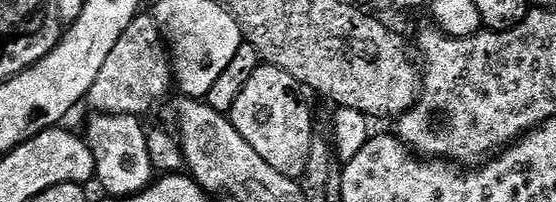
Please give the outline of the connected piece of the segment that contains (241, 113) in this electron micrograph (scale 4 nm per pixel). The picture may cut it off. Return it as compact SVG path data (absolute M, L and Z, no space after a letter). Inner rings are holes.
M260 63L259 68L253 70L253 78L245 82L245 90L237 94L237 102L233 102L229 113L237 134L241 134L241 138L245 138L245 142L249 142L249 146L253 146L253 150L257 150L257 154L261 154L261 158L265 158L265 162L273 166L273 170L294 180L299 180L305 174L305 165L309 162L309 146L317 135L315 120L311 117L311 104L306 95L308 93L303 84L297 82L293 74L285 74L285 70L272 64Z

